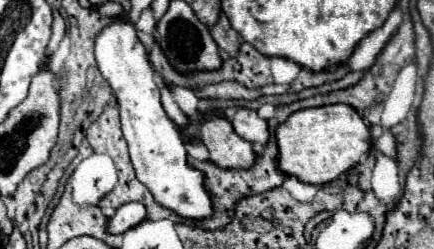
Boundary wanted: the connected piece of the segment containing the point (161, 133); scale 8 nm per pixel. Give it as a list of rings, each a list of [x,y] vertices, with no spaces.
[[[113,17],[113,21],[103,27],[95,37],[95,57],[101,75],[109,81],[117,105],[121,111],[123,137],[129,145],[131,163],[135,167],[137,179],[149,187],[155,201],[181,217],[203,219],[213,213],[209,193],[203,187],[203,173],[187,165],[185,141],[181,139],[179,129],[171,125],[161,101],[153,65],[147,59],[147,51],[141,45],[137,31],[129,17]]]

